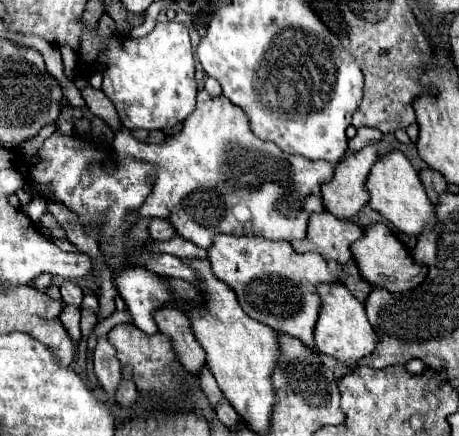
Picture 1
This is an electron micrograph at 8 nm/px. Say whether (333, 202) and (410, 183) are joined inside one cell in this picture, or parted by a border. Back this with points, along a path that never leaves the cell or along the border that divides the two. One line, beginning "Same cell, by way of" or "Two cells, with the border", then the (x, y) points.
Two cells, with the border (368, 203), (369, 194), (365, 183), (368, 179), (368, 172), (370, 172), (374, 162), (378, 160), (381, 153)

